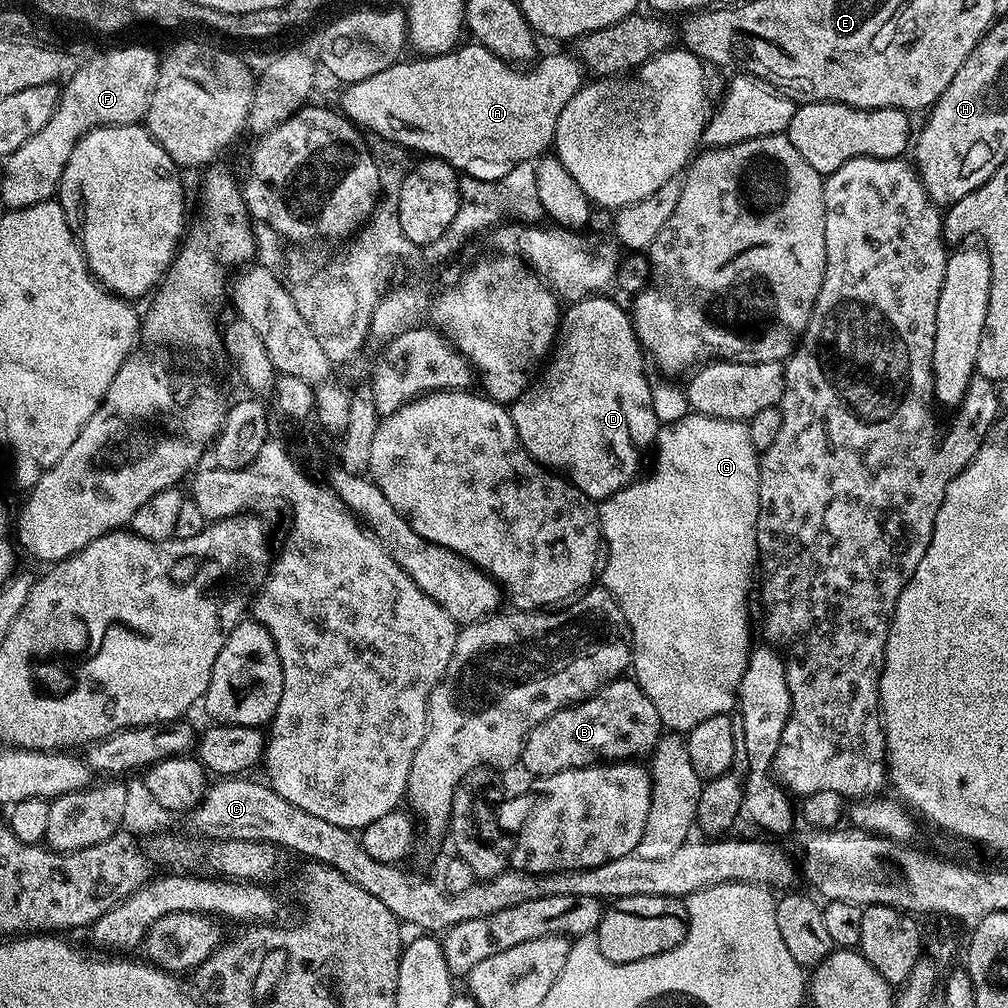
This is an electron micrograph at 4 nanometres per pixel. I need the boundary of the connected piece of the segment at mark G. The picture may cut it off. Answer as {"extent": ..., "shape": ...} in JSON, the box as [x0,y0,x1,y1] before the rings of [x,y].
{"extent":[598,414,760,734],"shape":[[[689,414],[672,424],[663,425],[656,433],[656,465],[652,473],[643,480],[637,478],[622,490],[618,490],[607,500],[598,504],[600,513],[600,535],[606,545],[608,561],[602,564],[602,584],[610,595],[616,599],[622,614],[628,623],[632,637],[631,675],[636,684],[654,702],[658,718],[665,729],[673,733],[686,734],[698,722],[731,713],[738,704],[738,689],[742,674],[748,665],[750,643],[748,644],[748,591],[753,591],[752,572],[758,568],[756,550],[756,523],[758,522],[758,486],[760,485],[760,456],[756,447],[750,442],[750,430],[743,420],[727,420],[717,416]]]}

